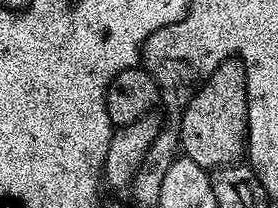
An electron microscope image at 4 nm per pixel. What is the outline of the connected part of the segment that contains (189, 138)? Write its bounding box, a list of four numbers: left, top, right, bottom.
[180,56,248,168]

